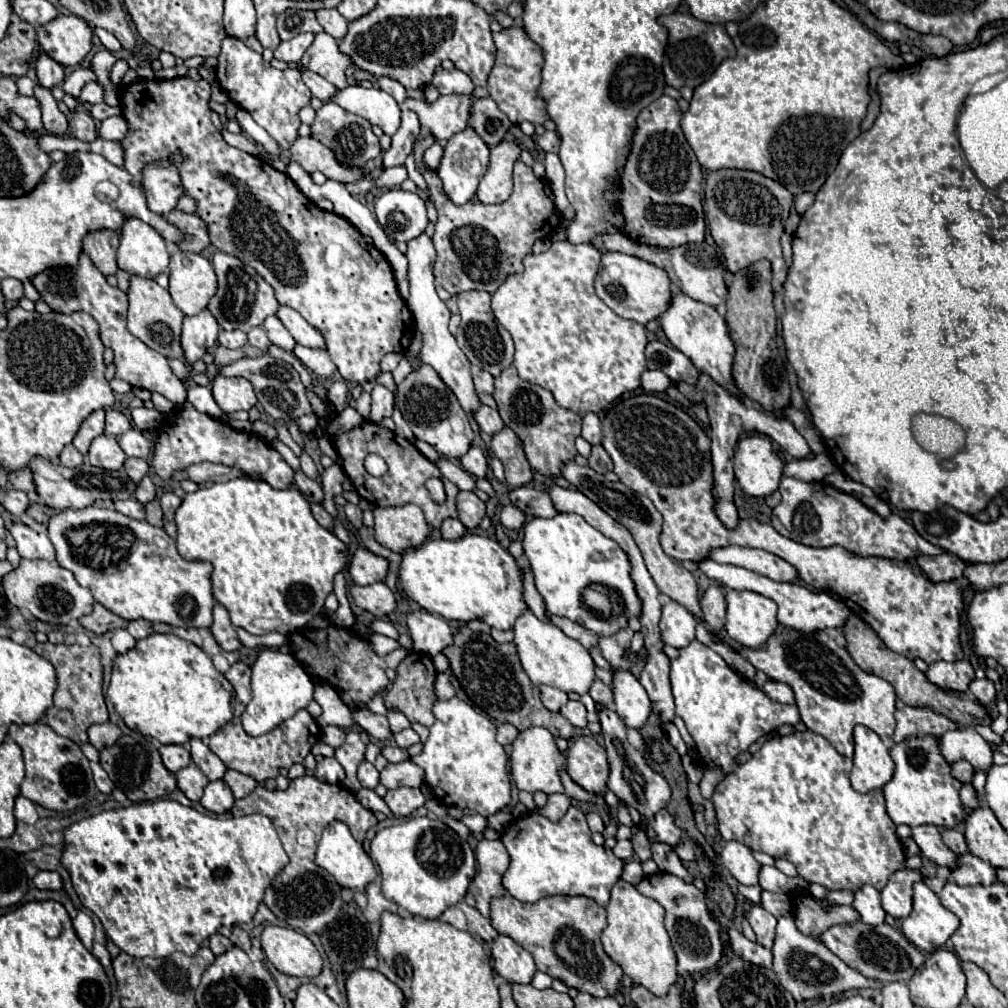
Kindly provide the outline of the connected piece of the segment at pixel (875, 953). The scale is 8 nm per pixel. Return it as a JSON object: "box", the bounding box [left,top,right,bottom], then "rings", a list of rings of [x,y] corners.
{"box":[820,921,924,983],"rings":[[[856,921],[852,925],[836,925],[820,935],[820,943],[824,943],[834,955],[838,955],[846,965],[860,971],[864,977],[888,983],[888,981],[910,981],[916,969],[924,963],[924,953],[912,945],[904,933],[886,923],[882,925],[866,925]]]}

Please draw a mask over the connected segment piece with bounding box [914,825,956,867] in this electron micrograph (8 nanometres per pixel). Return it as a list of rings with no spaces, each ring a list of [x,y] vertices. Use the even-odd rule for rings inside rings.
[[[934,825],[918,827],[918,835],[914,833],[914,839],[918,841],[918,847],[922,849],[922,855],[928,857],[932,863],[946,865],[946,867],[956,865],[956,855],[944,845],[944,841],[940,837],[940,831]]]

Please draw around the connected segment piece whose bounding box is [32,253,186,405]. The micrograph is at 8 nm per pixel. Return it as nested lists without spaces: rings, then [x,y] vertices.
[[[80,255],[78,267],[54,267],[48,269],[32,279],[34,287],[40,293],[40,299],[58,313],[70,315],[76,311],[90,313],[98,325],[100,325],[100,339],[104,347],[110,347],[114,351],[114,365],[116,365],[116,379],[122,379],[130,383],[132,387],[156,391],[164,395],[168,401],[182,405],[186,401],[186,387],[184,383],[172,373],[170,363],[164,355],[158,351],[152,351],[148,345],[140,343],[128,329],[126,329],[126,311],[128,311],[128,295],[120,291],[118,287],[110,287],[106,283],[106,277],[94,267],[94,263],[88,259],[88,255]]]

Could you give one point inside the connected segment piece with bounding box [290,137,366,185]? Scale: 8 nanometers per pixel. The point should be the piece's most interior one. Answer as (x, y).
(314, 156)

